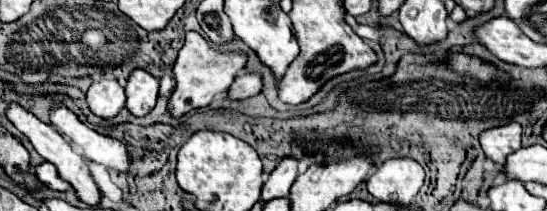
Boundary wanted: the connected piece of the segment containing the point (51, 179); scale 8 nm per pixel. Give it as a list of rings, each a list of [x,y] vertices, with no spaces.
[[[44,162],[44,164],[40,164],[40,166],[34,168],[34,170],[36,170],[36,176],[40,178],[40,182],[42,182],[44,186],[52,188],[52,190],[62,190],[62,192],[66,192],[66,190],[72,188],[66,180],[60,178],[60,174],[58,174],[58,170],[56,170],[56,166],[54,166],[52,162]]]

